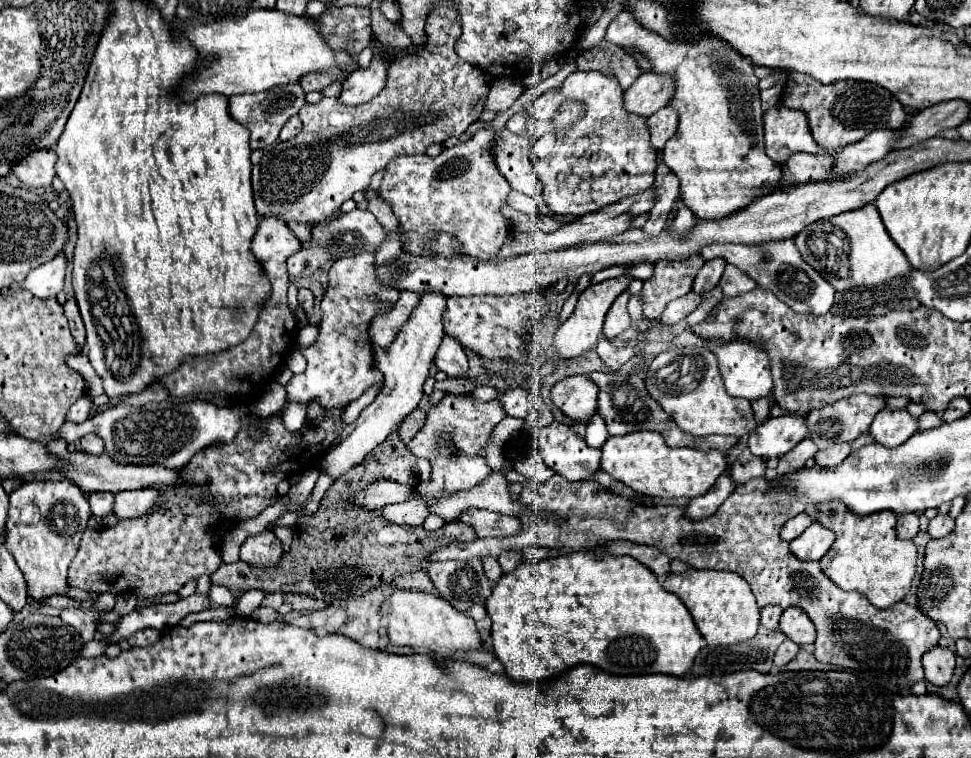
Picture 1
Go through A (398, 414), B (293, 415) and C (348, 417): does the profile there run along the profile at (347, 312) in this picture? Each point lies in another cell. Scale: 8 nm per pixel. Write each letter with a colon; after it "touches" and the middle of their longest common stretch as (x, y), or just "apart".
A: touches (376, 365)
B: touches (296, 401)
C: touches (362, 393)

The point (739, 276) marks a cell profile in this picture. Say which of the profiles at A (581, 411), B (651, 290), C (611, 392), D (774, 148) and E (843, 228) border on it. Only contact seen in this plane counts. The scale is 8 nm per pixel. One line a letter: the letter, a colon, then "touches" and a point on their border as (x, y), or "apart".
A: apart
B: apart
C: apart
D: apart
E: apart

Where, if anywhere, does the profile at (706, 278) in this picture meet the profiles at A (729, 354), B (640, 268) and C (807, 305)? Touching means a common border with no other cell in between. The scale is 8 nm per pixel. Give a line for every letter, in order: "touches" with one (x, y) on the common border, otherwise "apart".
A: apart
B: apart
C: touches (717, 257)

